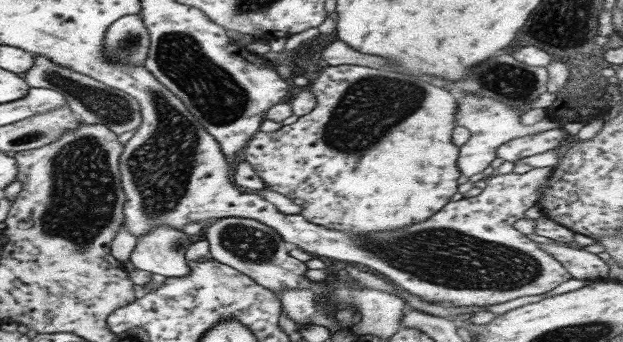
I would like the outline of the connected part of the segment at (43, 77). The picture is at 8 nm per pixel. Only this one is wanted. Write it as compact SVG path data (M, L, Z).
M33 54L33 64L25 71L22 78L29 88L53 89L64 96L73 118L78 123L101 123L116 135L134 130L139 126L141 115L138 102L134 97L112 89L109 85L73 69L62 67L46 56Z

